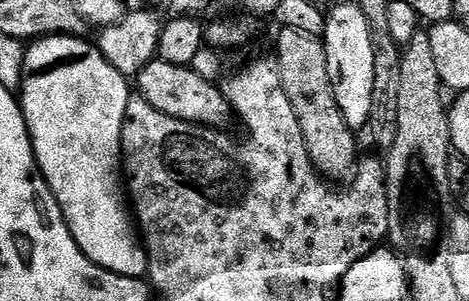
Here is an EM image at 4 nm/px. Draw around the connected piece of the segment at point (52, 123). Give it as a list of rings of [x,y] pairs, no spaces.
[[[58,34],[52,38],[40,38],[28,45],[24,52],[24,72],[21,87],[21,105],[23,115],[27,121],[27,131],[31,133],[31,143],[35,149],[35,158],[39,162],[39,170],[43,174],[43,179],[49,184],[53,196],[59,201],[59,207],[63,209],[63,218],[71,230],[73,240],[101,268],[105,268],[114,274],[129,276],[130,278],[143,278],[147,272],[147,250],[143,247],[141,235],[137,229],[137,223],[129,209],[128,199],[125,197],[125,178],[121,173],[121,155],[123,153],[123,121],[129,100],[133,97],[133,90],[129,87],[128,79],[123,77],[109,60],[100,53],[98,47],[93,45],[87,38],[72,38],[69,34]]]

